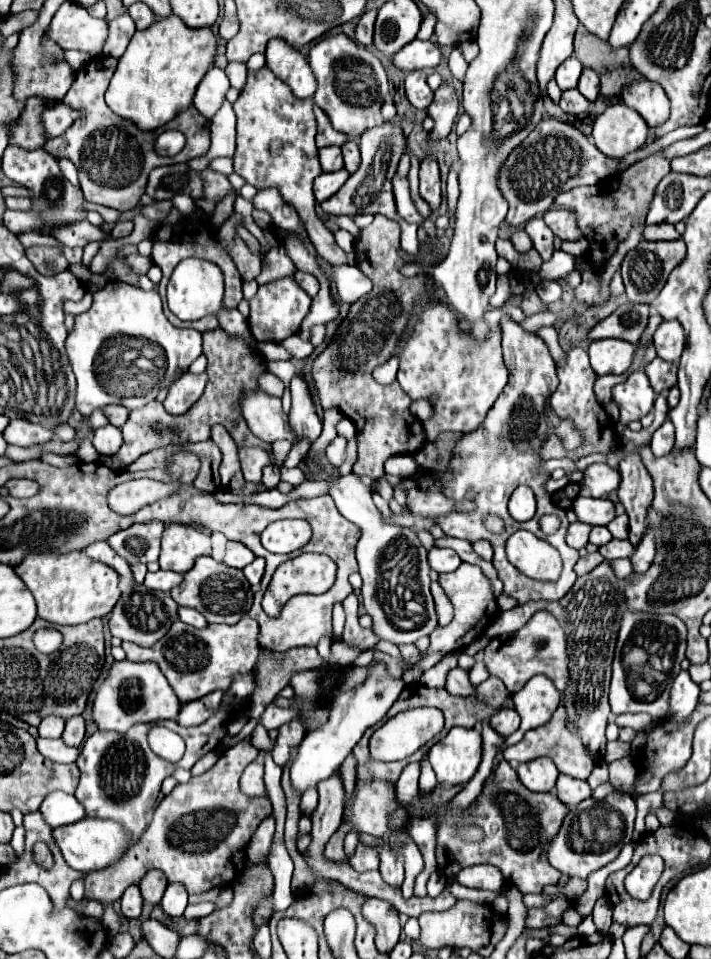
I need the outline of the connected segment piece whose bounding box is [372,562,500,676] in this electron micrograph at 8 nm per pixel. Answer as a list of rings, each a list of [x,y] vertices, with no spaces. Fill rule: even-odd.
[[[462,562],[454,572],[450,572],[450,574],[440,574],[438,582],[440,582],[440,586],[444,588],[446,596],[450,598],[450,602],[454,604],[454,618],[452,618],[452,622],[450,622],[448,626],[436,626],[436,628],[432,630],[428,652],[426,652],[426,654],[420,652],[418,658],[414,658],[414,662],[406,662],[406,658],[402,658],[402,656],[400,656],[400,658],[392,658],[392,656],[388,656],[388,654],[376,650],[372,662],[386,662],[386,670],[390,670],[390,674],[394,674],[394,676],[402,676],[402,674],[404,674],[404,668],[418,664],[422,658],[426,658],[426,656],[430,656],[430,654],[440,652],[440,654],[446,656],[446,654],[464,650],[472,640],[480,638],[480,636],[486,632],[486,628],[496,620],[496,616],[498,616],[498,612],[500,612],[500,610],[498,610],[498,604],[496,604],[496,596],[494,596],[494,592],[490,590],[490,580],[488,580],[488,578],[482,574],[482,570],[480,570],[478,566],[474,566],[474,564]]]

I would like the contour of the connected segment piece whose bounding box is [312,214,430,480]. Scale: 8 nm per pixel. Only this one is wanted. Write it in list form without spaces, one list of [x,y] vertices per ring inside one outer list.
[[[376,214],[374,222],[368,228],[364,228],[356,240],[358,268],[374,282],[374,290],[352,304],[352,308],[350,308],[348,316],[342,320],[336,336],[332,338],[328,348],[314,360],[314,366],[312,366],[312,378],[314,378],[316,390],[318,390],[322,408],[338,408],[356,424],[356,430],[358,430],[358,434],[356,434],[358,436],[358,462],[354,464],[354,472],[358,476],[370,476],[374,480],[378,480],[384,474],[384,462],[390,456],[414,454],[426,442],[422,422],[408,410],[412,400],[398,386],[398,382],[388,384],[388,386],[380,386],[372,378],[372,370],[396,354],[396,346],[398,346],[398,340],[406,328],[414,300],[420,294],[428,292],[428,288],[430,288],[426,274],[418,274],[414,278],[406,278],[400,274],[400,266],[404,260],[398,256],[398,250],[400,250],[400,226],[398,226],[398,222]]]

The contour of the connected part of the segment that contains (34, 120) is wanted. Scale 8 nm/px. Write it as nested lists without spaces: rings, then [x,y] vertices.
[[[28,98],[26,106],[18,118],[18,126],[14,126],[14,134],[10,134],[10,144],[22,146],[24,150],[36,150],[44,146],[46,134],[42,134],[42,110],[50,106],[50,98]]]

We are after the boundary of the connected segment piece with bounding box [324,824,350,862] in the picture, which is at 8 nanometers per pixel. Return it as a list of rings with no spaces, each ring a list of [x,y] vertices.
[[[342,824],[338,828],[338,832],[332,834],[330,842],[326,844],[326,850],[324,850],[324,856],[332,862],[346,862],[346,856],[344,856],[344,848],[342,848],[342,842],[344,842],[344,836],[350,832],[350,826]]]

